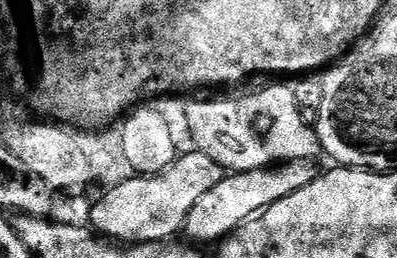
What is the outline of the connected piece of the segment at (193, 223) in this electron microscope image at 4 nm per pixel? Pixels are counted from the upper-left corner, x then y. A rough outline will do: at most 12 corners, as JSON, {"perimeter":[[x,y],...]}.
{"perimeter":[[306,162],[223,175],[184,229],[225,239],[313,182]]}

